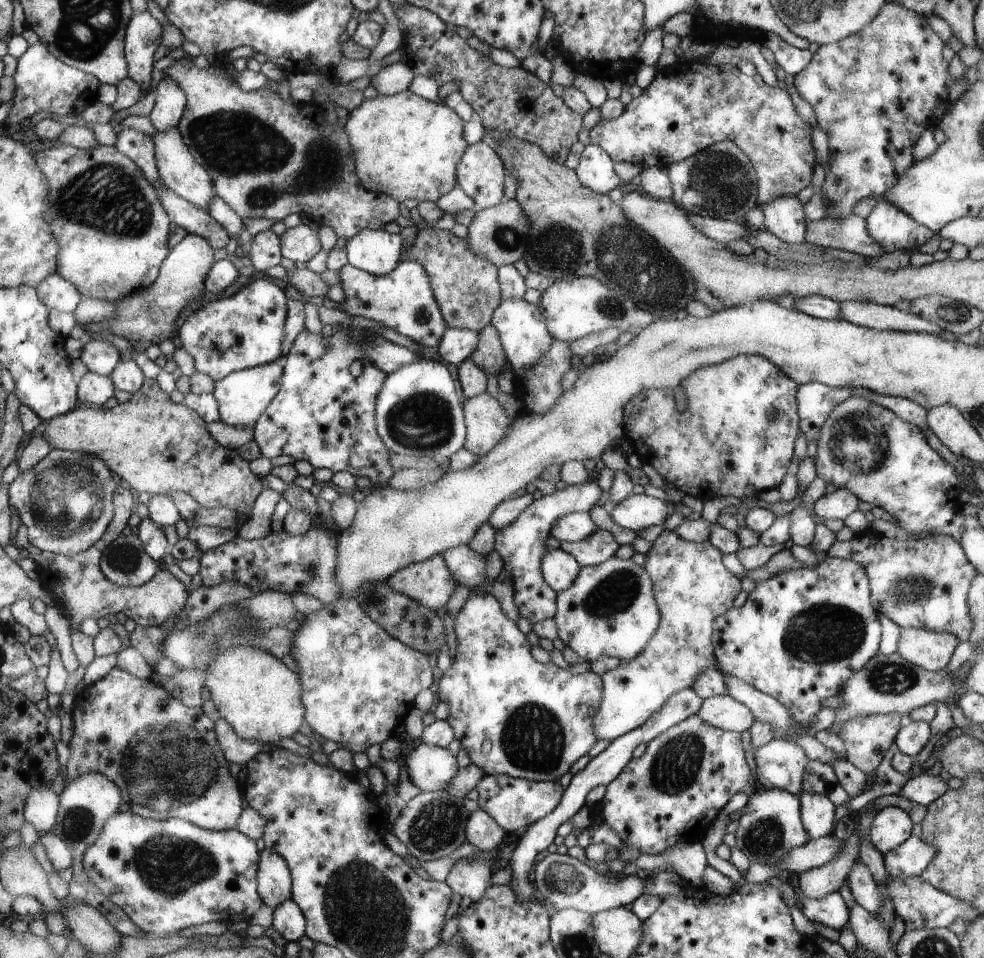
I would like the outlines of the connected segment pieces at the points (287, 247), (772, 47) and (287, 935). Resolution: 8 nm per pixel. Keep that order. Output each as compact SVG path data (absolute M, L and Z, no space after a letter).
M305 221L298 226L284 229L279 237L281 255L294 262L308 262L321 249L318 233Z
M768 33L766 39L761 41L774 54L774 60L786 74L797 75L810 64L813 54L809 49L790 46L777 34Z
M291 898L273 908L271 930L280 942L297 942L305 935L306 923L304 913Z

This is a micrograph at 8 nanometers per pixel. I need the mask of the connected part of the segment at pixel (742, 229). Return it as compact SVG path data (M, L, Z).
M688 213L690 222L708 238L727 244L744 238L751 230L746 224L741 225L714 217L703 217Z

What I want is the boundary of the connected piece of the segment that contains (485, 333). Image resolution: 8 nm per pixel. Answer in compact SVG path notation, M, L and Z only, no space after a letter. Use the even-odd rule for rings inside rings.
M491 324L479 332L479 343L471 354L471 359L486 373L486 376L498 377L508 363L499 334Z

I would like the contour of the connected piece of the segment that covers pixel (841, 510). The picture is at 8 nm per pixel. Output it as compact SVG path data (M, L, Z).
M838 487L834 492L816 500L811 509L818 521L823 521L826 518L844 520L858 509L860 502L861 500L853 492Z

